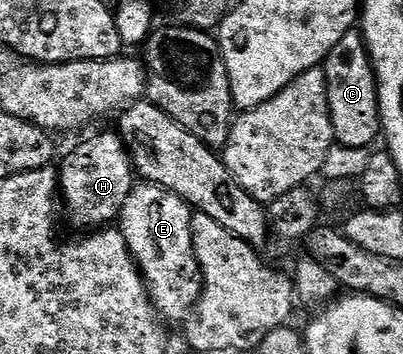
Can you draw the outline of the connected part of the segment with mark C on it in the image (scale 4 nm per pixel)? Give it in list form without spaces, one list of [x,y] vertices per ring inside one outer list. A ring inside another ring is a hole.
[[[357,29],[349,30],[344,40],[340,40],[340,44],[336,44],[332,52],[328,52],[324,69],[326,71],[326,99],[330,109],[335,143],[354,149],[373,147],[372,144],[377,138],[379,141],[382,128],[382,117],[378,107],[378,82],[374,78],[374,65],[370,63],[370,53],[366,51],[366,41],[362,39]]]

